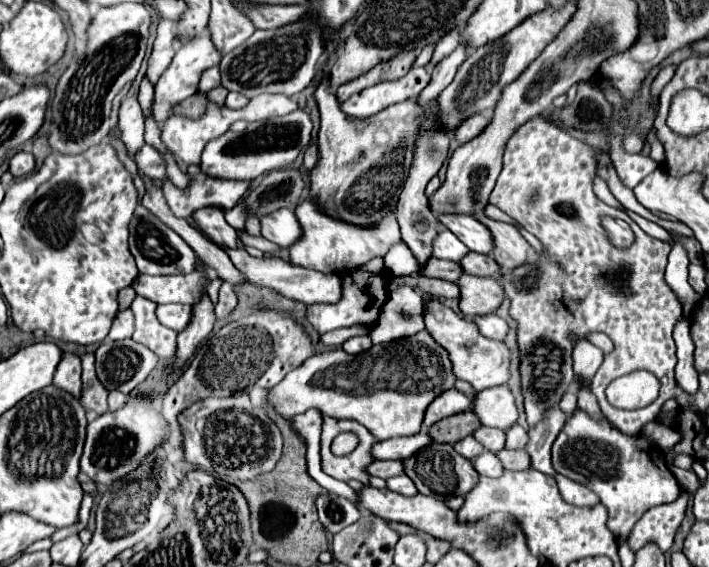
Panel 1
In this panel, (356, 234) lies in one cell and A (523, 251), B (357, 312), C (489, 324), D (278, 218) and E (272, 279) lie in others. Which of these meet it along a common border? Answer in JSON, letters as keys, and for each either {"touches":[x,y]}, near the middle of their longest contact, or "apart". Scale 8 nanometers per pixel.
{"A":"apart","B":{"touches":[348,268]},"C":"apart","D":{"touches":[301,228]},"E":{"touches":[311,269]}}

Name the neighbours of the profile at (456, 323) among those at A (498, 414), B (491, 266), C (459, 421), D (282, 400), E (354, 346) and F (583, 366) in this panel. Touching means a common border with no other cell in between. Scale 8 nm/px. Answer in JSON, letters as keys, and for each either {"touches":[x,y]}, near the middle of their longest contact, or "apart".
{"A":{"touches":[491,386]},"B":"apart","C":"apart","D":{"touches":[445,350]},"E":"apart","F":"apart"}

